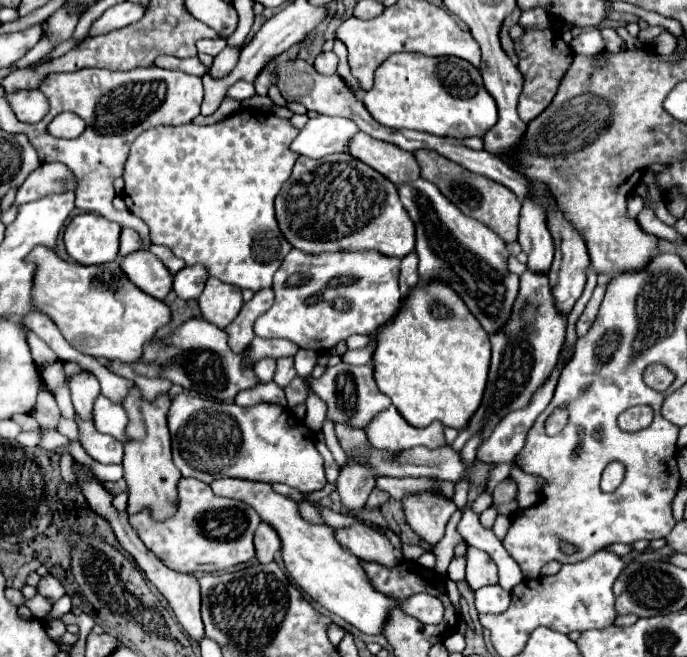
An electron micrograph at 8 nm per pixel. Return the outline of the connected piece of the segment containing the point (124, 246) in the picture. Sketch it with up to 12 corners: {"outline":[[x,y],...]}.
{"outline":[[122,228],[120,256],[140,250],[140,236],[132,228]]}

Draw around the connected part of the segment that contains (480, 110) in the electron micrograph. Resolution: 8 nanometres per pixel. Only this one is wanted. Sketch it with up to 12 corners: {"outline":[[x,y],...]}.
{"outline":[[386,58],[362,96],[388,128],[484,136],[498,110],[460,58]]}

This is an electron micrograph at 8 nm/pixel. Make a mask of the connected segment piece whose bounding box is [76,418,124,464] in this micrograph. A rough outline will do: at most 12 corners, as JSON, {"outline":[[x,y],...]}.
{"outline":[[80,422],[80,444],[100,464],[122,464],[124,446]]}

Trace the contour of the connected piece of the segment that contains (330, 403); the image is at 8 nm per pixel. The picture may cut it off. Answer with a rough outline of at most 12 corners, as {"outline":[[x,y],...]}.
{"outline":[[336,364],[312,392],[326,418],[360,430],[390,408],[372,364]]}

